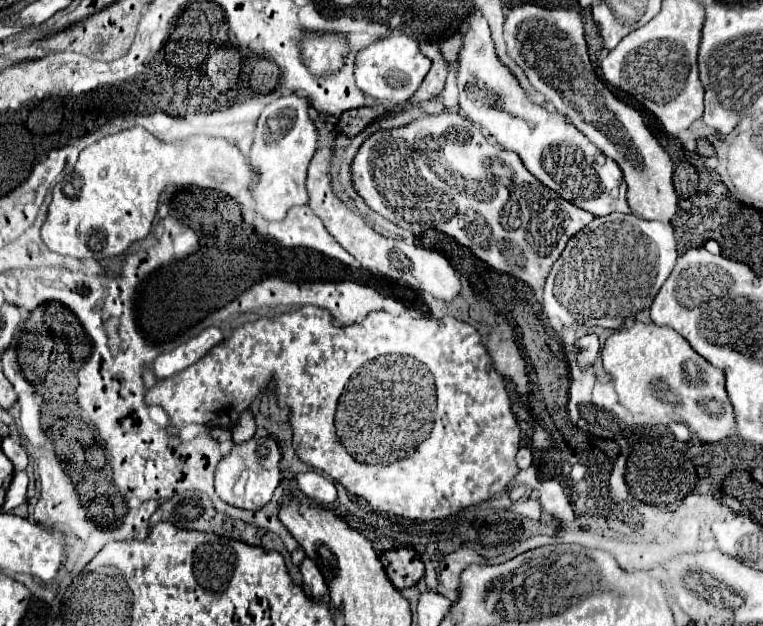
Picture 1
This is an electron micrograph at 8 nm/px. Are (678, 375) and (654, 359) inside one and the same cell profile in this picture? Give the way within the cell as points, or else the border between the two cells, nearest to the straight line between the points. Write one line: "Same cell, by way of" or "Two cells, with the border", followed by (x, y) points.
Same cell, by way of (669, 361)

